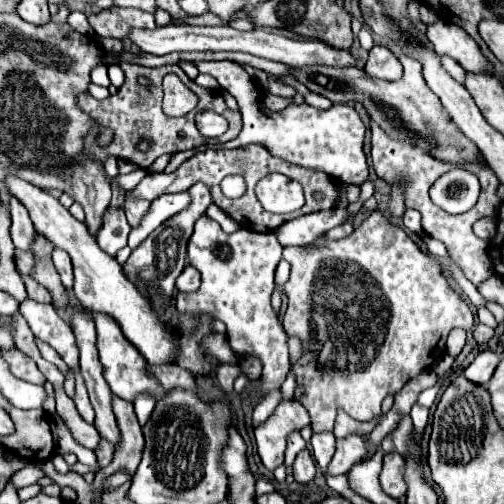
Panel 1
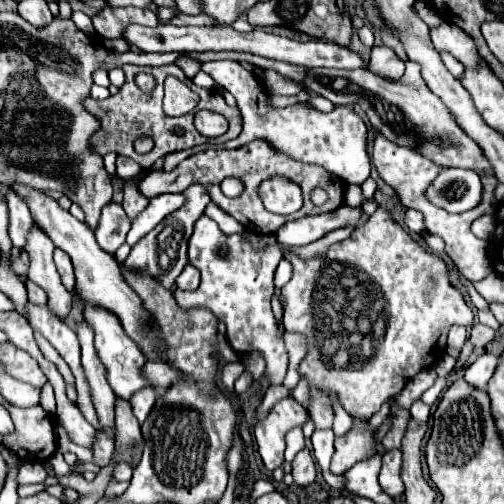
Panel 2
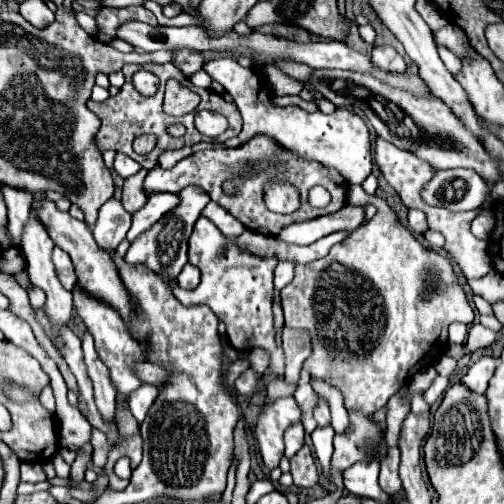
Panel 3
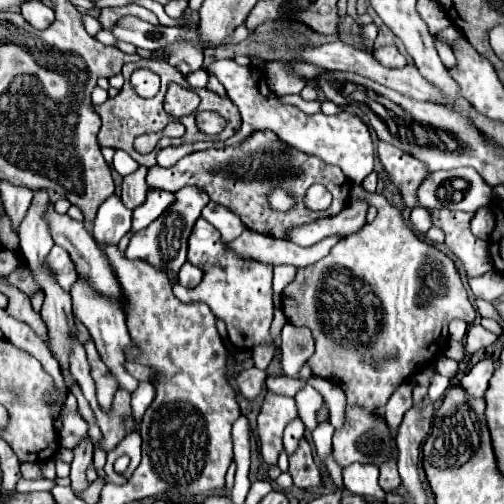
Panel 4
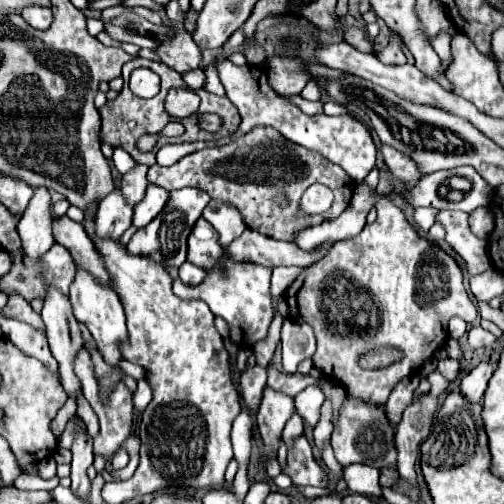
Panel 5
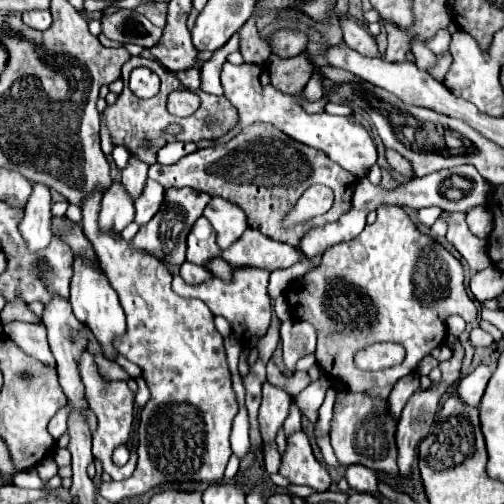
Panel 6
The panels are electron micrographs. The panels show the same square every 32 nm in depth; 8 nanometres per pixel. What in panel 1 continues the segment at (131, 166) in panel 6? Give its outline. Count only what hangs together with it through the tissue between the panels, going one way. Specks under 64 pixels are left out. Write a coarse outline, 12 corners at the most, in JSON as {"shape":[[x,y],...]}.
{"shape":[[126,192],[124,212],[130,226],[140,222],[148,210],[148,200],[134,200]]}

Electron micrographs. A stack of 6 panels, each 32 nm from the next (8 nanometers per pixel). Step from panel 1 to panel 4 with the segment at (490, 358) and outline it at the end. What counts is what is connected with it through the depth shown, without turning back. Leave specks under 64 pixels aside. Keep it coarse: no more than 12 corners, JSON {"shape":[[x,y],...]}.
{"shape":[[480,360],[460,386],[482,398],[494,374],[492,360]]}

